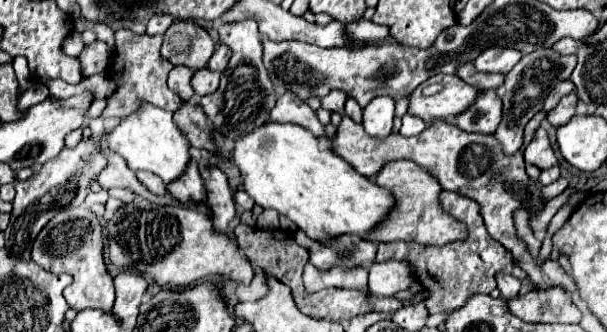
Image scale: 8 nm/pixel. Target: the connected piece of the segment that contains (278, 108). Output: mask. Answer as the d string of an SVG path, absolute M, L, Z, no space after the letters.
M289 90L277 96L277 102L271 108L269 116L271 116L271 120L277 120L277 122L299 124L299 126L311 130L317 138L323 138L323 124L317 120L315 112L299 96L295 96Z

